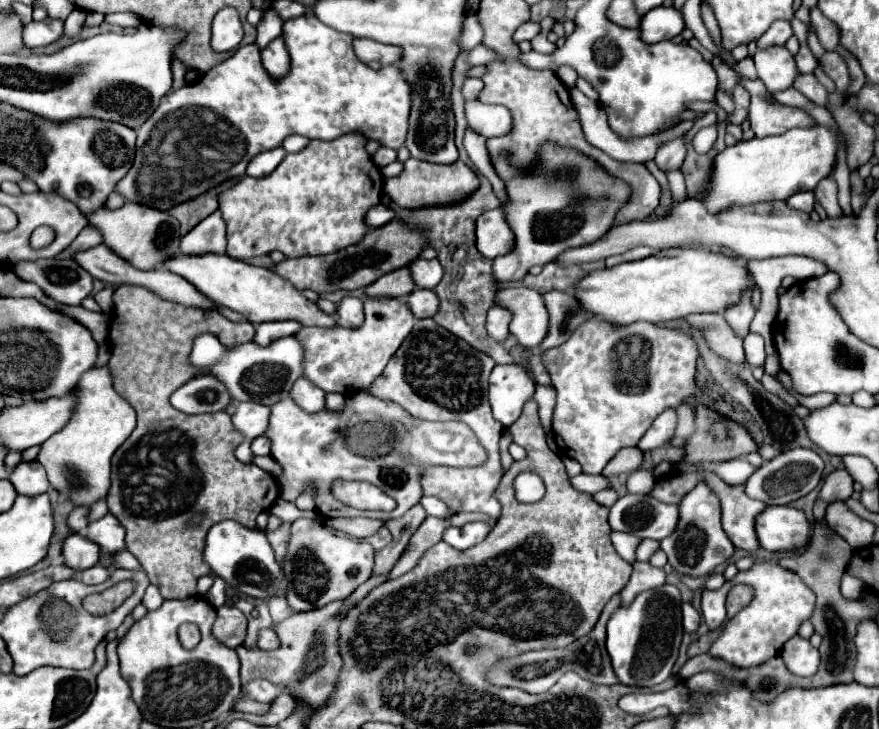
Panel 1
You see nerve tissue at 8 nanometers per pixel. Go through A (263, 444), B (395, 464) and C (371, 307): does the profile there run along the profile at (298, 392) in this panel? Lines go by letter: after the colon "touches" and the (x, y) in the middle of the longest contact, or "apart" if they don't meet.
A: apart
B: touches (302, 408)
C: touches (314, 383)

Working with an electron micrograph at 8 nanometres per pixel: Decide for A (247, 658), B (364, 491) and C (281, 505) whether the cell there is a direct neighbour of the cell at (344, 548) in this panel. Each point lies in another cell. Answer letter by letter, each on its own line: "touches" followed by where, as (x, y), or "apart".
A: touches (321, 607)
B: apart
C: touches (307, 518)

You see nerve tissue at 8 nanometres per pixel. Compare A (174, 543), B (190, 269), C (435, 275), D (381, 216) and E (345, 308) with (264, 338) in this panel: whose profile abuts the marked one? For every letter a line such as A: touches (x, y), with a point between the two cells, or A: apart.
A: touches (254, 333)
B: touches (280, 320)
C: apart
D: apart
E: apart

